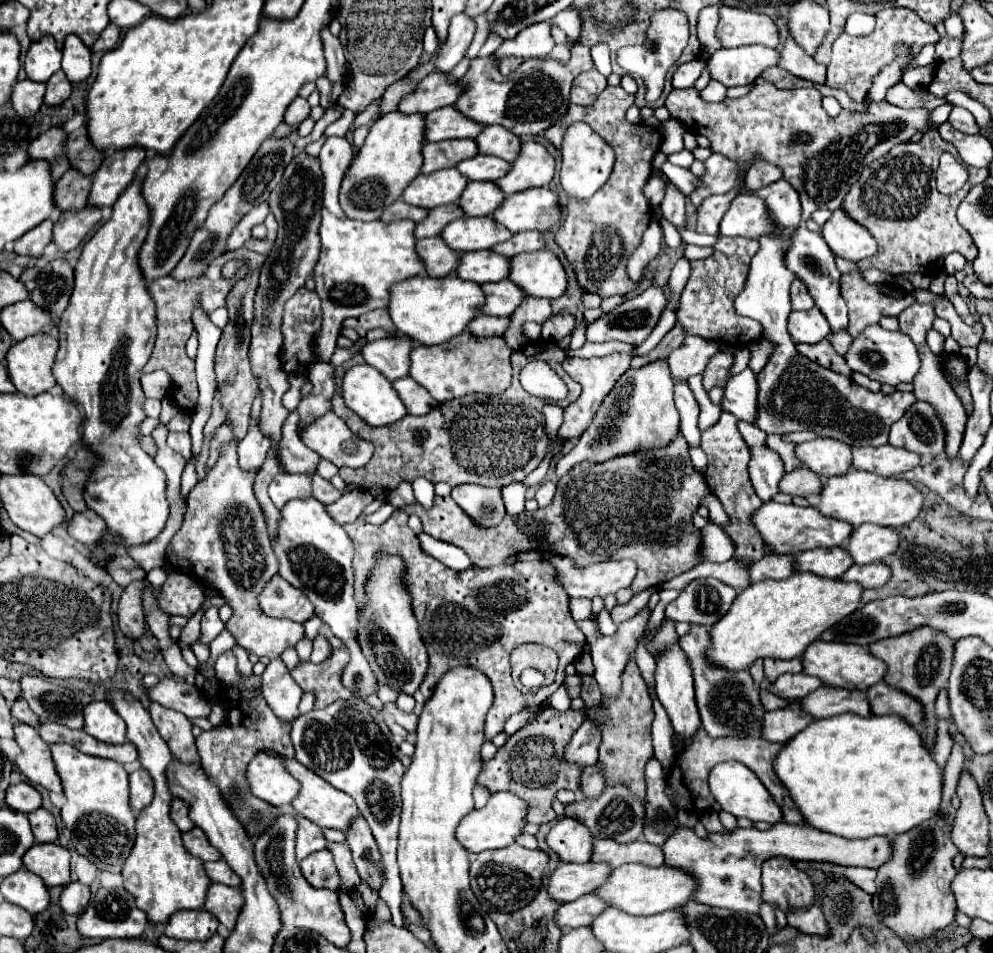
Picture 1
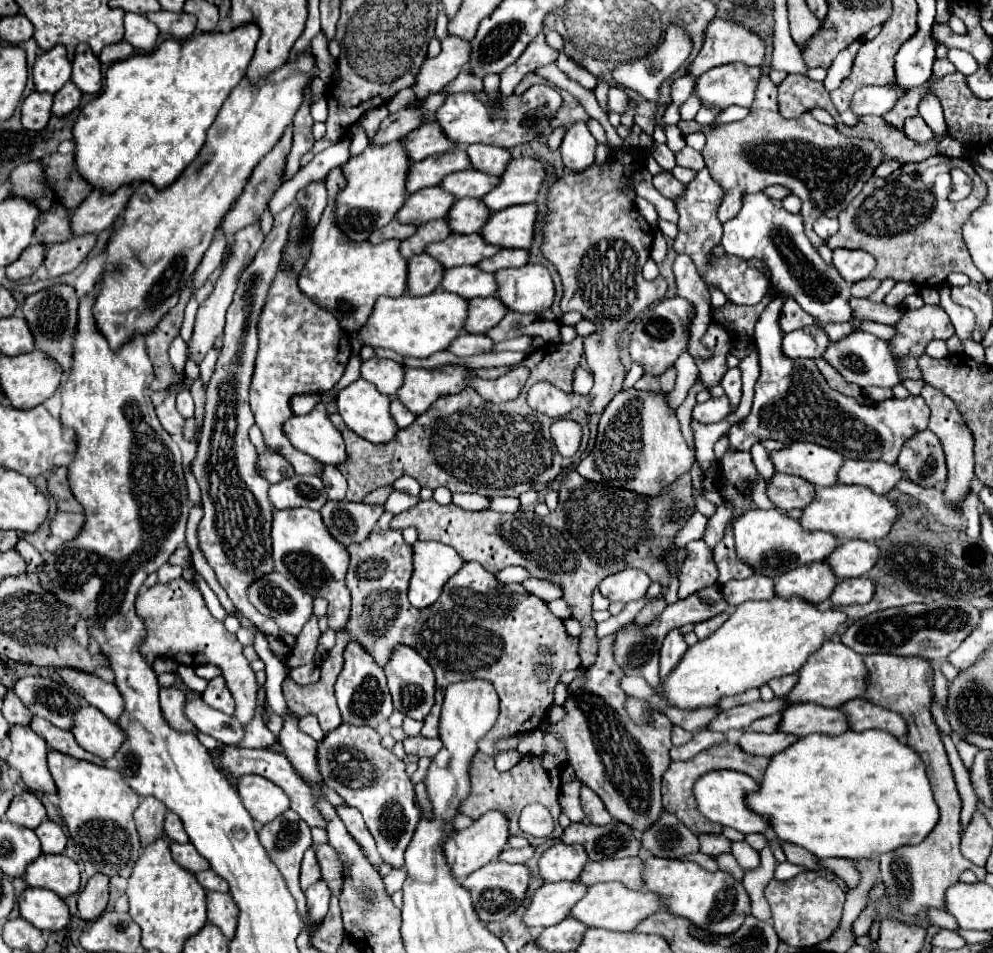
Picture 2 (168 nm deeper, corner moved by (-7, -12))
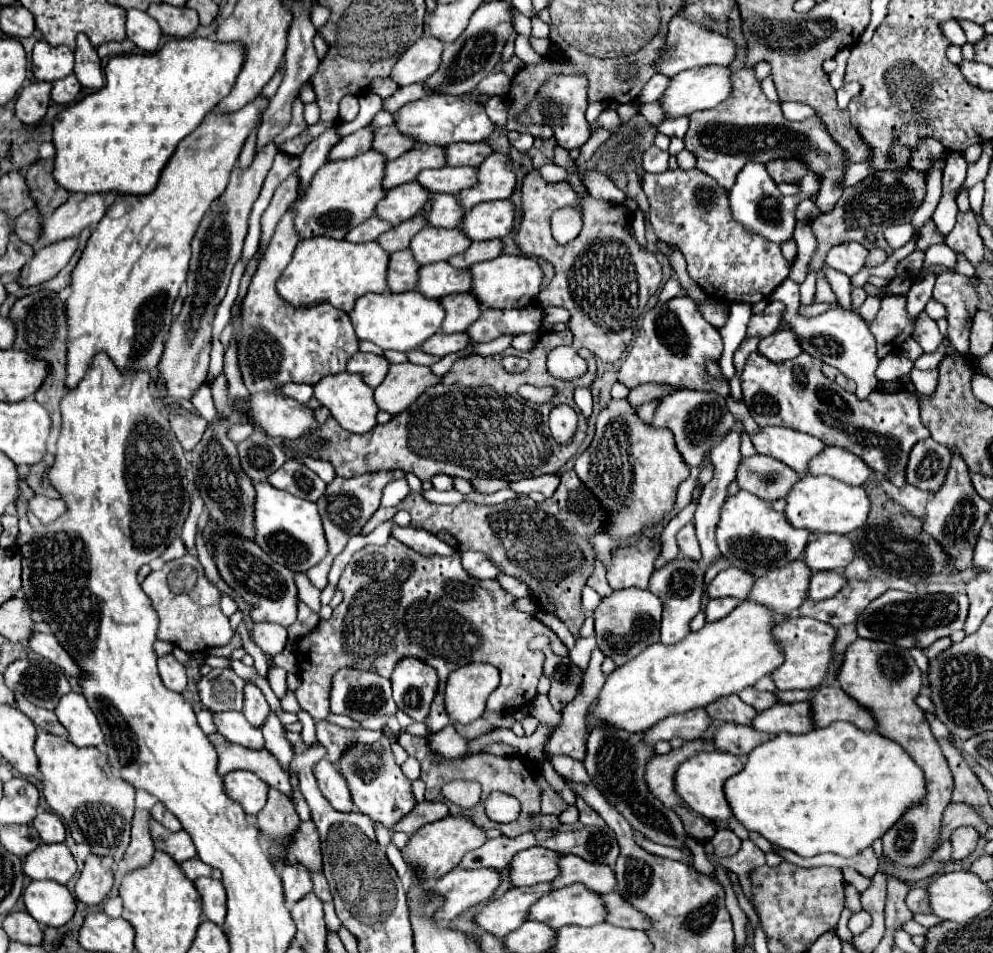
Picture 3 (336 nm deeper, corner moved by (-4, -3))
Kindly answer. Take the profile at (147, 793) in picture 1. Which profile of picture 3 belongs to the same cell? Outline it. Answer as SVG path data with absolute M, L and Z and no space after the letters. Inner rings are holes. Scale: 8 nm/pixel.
M145 809L135 811L133 827L131 827L131 843L123 855L123 861L127 863L127 873L149 865L149 861L155 853L153 839L149 835L149 819L147 817L149 817L149 811L145 811Z

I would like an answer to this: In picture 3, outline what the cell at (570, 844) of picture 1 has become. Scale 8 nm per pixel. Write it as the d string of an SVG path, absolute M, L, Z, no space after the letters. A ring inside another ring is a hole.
M531 847L515 853L509 863L509 879L513 887L533 887L537 883L553 881L559 873L559 853L543 847Z

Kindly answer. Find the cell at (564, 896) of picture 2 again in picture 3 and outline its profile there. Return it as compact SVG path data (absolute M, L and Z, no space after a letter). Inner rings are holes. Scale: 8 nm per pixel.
M541 883L535 887L509 889L505 895L491 899L475 917L473 923L483 931L505 937L513 929L517 929L527 919L527 909L543 895L551 891L551 883Z

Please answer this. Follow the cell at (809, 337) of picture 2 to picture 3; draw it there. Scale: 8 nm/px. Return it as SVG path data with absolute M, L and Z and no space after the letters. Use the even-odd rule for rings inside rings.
M777 331L759 341L757 351L773 363L783 363L795 359L801 353L799 341L791 331Z

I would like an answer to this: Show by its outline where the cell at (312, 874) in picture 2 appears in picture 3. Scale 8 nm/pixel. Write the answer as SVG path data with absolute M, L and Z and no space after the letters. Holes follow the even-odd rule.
M301 863L285 865L281 869L281 881L283 881L283 895L287 903L297 903L313 889L307 867L303 867Z

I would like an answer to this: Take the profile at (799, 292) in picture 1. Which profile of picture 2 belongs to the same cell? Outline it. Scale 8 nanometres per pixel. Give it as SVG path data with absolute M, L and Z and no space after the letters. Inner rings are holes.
M788 298L784 302L784 308L782 308L782 316L780 316L780 328L782 332L792 332L792 330L798 330L798 328L804 328L808 324L814 324L814 318L810 314L806 314L798 302L794 302L792 298Z

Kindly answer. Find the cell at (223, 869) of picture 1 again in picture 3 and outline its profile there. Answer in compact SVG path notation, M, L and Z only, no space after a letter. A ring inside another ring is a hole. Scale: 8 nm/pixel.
M195 857L195 859L189 859L189 861L183 861L179 867L181 867L183 875L185 875L187 879L191 879L191 881L195 881L197 877L221 879L221 873L219 873L215 867L209 867L209 865L205 865L203 861L199 861L199 857Z

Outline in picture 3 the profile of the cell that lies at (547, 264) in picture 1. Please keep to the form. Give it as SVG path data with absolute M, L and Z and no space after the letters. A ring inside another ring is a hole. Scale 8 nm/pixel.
M499 255L491 261L471 265L471 295L479 301L481 307L497 307L497 309L513 309L513 307L525 307L533 303L539 295L539 285L543 279L541 267L525 255Z

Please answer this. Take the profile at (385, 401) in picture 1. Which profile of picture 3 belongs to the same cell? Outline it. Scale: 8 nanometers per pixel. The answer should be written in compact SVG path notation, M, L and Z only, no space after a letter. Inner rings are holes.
M347 371L339 375L327 375L317 385L313 385L313 397L331 411L335 421L349 433L367 433L377 425L377 405L373 401L373 389L367 387L361 375L351 375Z

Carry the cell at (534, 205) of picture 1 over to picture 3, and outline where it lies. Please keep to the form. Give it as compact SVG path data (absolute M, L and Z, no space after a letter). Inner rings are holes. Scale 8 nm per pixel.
M509 199L489 201L467 211L461 221L461 229L471 237L471 241L501 239L513 229L513 219L515 209Z

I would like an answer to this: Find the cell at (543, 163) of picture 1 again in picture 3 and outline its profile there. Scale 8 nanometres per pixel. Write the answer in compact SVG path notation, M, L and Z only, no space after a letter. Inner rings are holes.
M491 153L483 165L477 167L479 171L479 183L471 189L463 189L463 193L457 195L461 209L469 211L477 203L483 201L495 201L495 199L509 199L515 189L515 171L509 161L509 157L501 153Z

